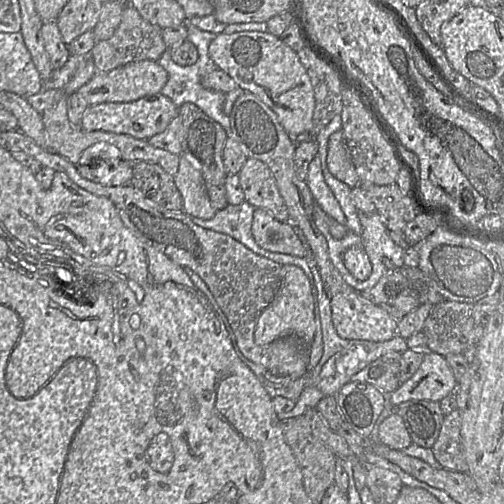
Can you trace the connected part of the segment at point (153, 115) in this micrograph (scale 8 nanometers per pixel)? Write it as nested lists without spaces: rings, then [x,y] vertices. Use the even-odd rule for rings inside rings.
[[[156,94],[128,103],[91,105],[84,113],[79,127],[86,131],[105,131],[148,140],[162,133],[178,116],[178,107],[169,97]]]

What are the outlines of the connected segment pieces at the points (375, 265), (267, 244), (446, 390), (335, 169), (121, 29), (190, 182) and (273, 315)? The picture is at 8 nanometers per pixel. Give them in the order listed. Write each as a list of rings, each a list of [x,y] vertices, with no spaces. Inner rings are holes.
[[[315,202],[313,208],[313,219],[316,227],[319,229],[320,233],[325,236],[328,242],[328,253],[332,264],[340,273],[343,280],[352,289],[352,291],[359,293],[367,291],[379,281],[379,279],[389,270],[384,263],[384,258],[388,259],[396,268],[401,268],[404,266],[403,253],[405,248],[397,245],[392,240],[389,231],[387,230],[387,228],[385,227],[385,225],[383,224],[379,215],[376,212],[370,214],[359,213],[359,219],[361,225],[360,235],[356,235],[352,232],[349,232],[342,239],[335,239],[331,235],[328,226],[328,216],[321,210],[321,208],[319,208],[315,204]],[[351,247],[362,247],[372,264],[372,272],[366,280],[357,280],[356,278],[354,278],[348,272],[348,270],[345,268],[343,264],[343,259],[342,259],[343,253]]]
[[[255,209],[251,233],[256,244],[265,250],[296,257],[306,257],[306,242],[301,240],[297,228],[290,222],[276,220],[271,213],[264,209]]]
[[[428,352],[415,372],[397,390],[387,395],[387,403],[396,406],[409,400],[441,401],[458,386],[446,357]]]
[[[341,129],[330,136],[325,166],[331,175],[349,187],[360,186],[360,180],[355,170],[351,151]]]
[[[126,5],[122,21],[114,35],[108,40],[95,43],[90,56],[98,72],[107,72],[132,62],[158,61],[168,50],[163,40],[162,28],[144,20],[136,9]]]
[[[180,156],[180,165],[174,175],[174,182],[182,196],[183,212],[190,217],[203,219],[210,219],[215,215],[217,210],[211,204],[200,165],[193,156]]]
[[[282,265],[281,280],[278,293],[257,321],[255,342],[258,345],[267,345],[286,336],[296,336],[312,343],[317,328],[312,284],[302,269],[292,265]]]

